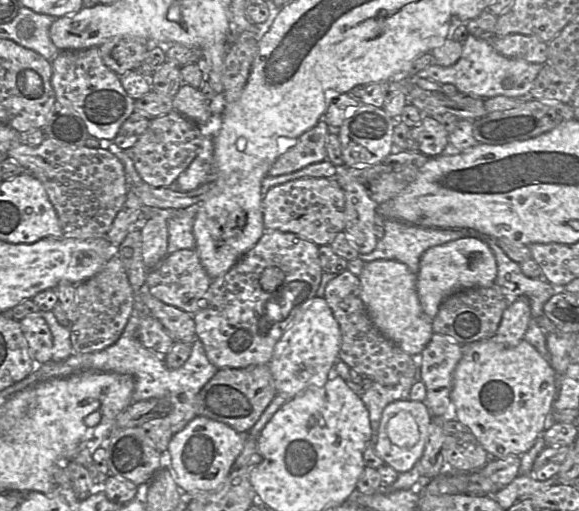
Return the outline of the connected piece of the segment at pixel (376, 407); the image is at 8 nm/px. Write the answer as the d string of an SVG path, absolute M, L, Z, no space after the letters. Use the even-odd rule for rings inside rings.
M402 377L394 386L383 386L372 381L370 388L360 395L369 413L373 436L376 436L378 432L384 408L394 401L408 400L411 387L414 383L415 377Z

